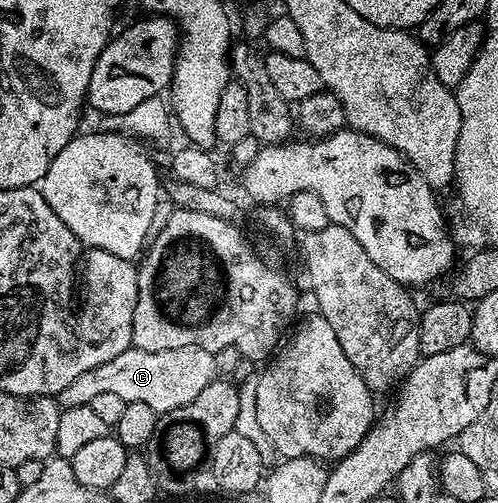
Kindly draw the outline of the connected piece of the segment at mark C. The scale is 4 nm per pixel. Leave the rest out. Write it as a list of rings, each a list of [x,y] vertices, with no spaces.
[[[134,345],[119,353],[119,357],[103,361],[103,365],[95,365],[95,369],[87,369],[87,373],[75,377],[75,381],[71,381],[71,385],[61,391],[59,402],[62,408],[88,407],[102,393],[115,393],[123,397],[126,404],[143,401],[151,405],[151,409],[166,413],[195,401],[195,397],[199,397],[202,389],[207,389],[207,385],[216,375],[213,352],[207,349],[184,347],[148,351]]]

